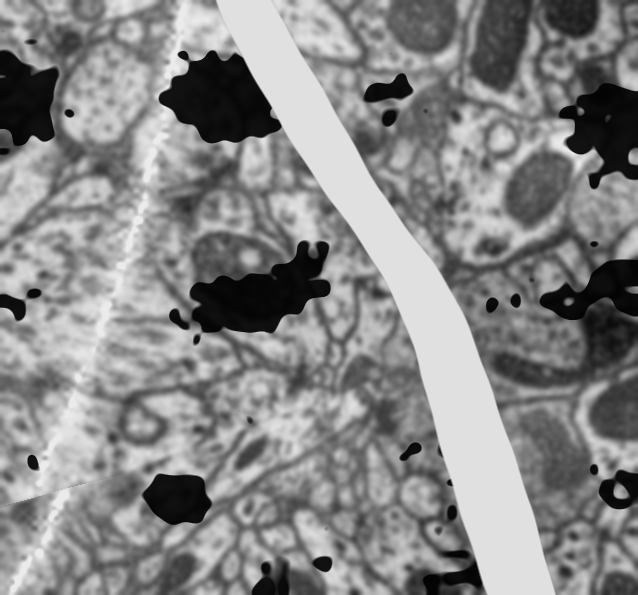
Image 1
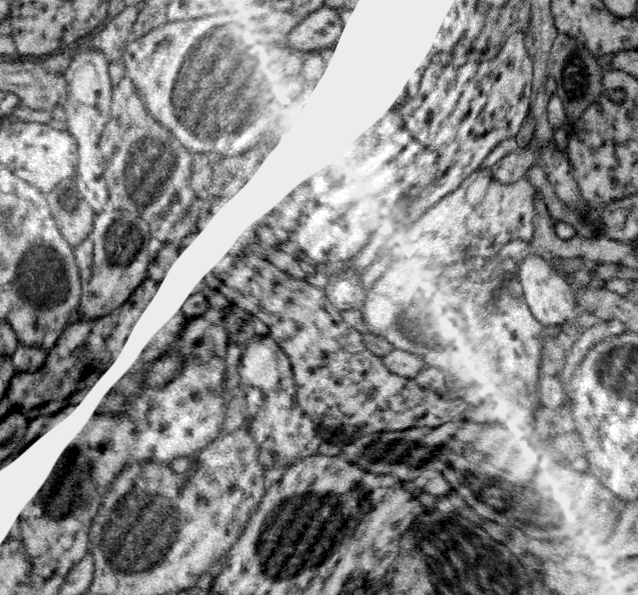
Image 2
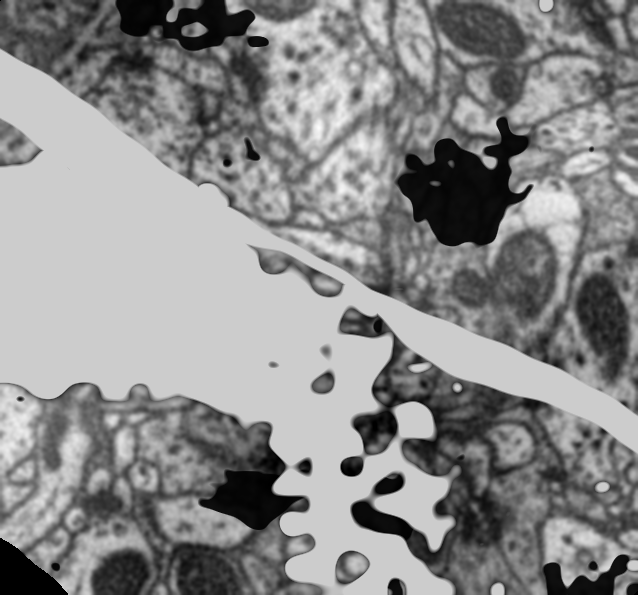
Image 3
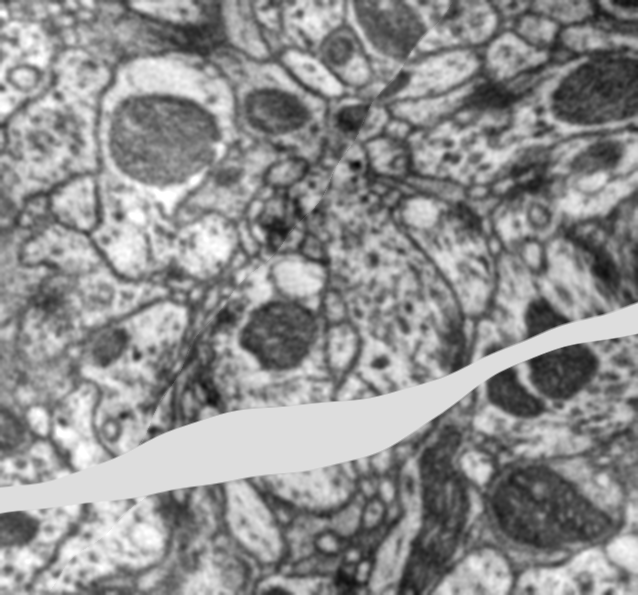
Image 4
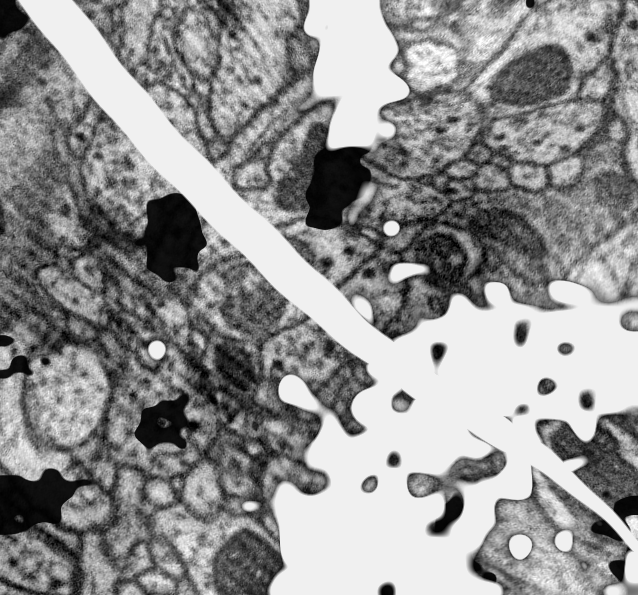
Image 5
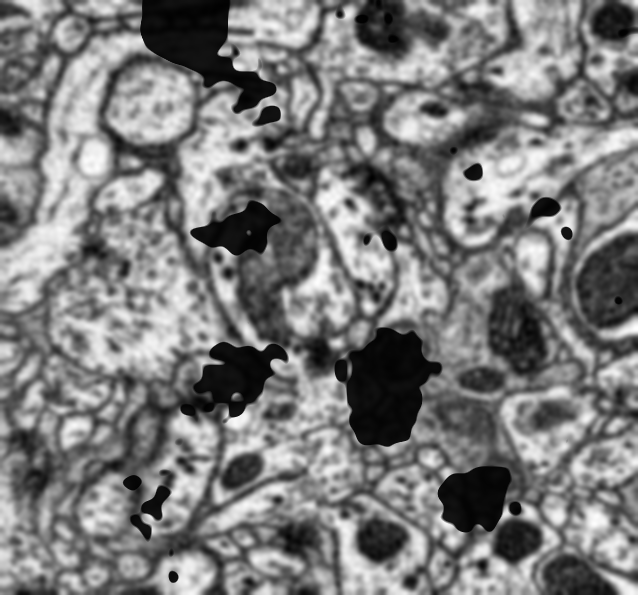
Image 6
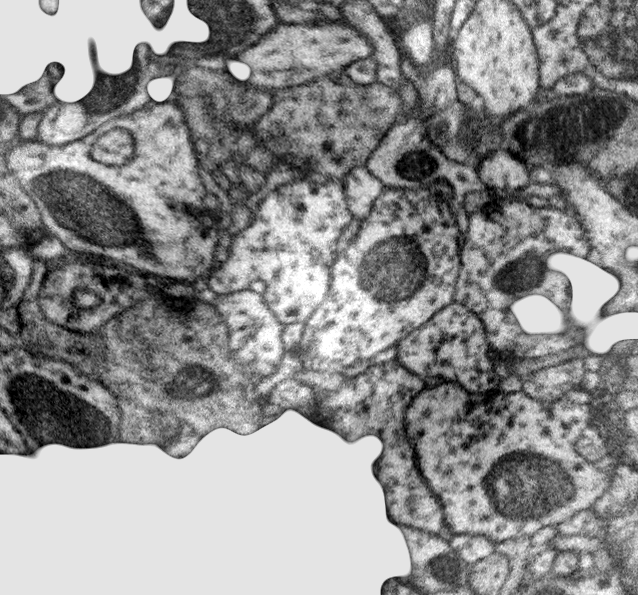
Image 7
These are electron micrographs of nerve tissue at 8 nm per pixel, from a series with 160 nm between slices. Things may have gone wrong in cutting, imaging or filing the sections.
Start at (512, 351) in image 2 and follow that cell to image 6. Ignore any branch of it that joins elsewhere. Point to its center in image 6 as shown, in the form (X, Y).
(355, 201)

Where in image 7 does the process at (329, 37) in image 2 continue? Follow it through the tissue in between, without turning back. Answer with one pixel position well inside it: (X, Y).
(116, 287)

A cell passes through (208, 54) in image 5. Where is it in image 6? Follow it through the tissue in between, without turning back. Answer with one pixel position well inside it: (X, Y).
(78, 429)

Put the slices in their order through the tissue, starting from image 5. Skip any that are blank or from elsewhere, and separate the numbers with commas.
5, 6, 1, 7, 3, 4, 2

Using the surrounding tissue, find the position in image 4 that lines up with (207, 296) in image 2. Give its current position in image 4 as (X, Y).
(372, 154)

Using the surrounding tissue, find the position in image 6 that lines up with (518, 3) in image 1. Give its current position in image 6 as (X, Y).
(552, 14)

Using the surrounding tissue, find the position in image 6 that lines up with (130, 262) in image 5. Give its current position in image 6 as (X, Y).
(155, 252)

